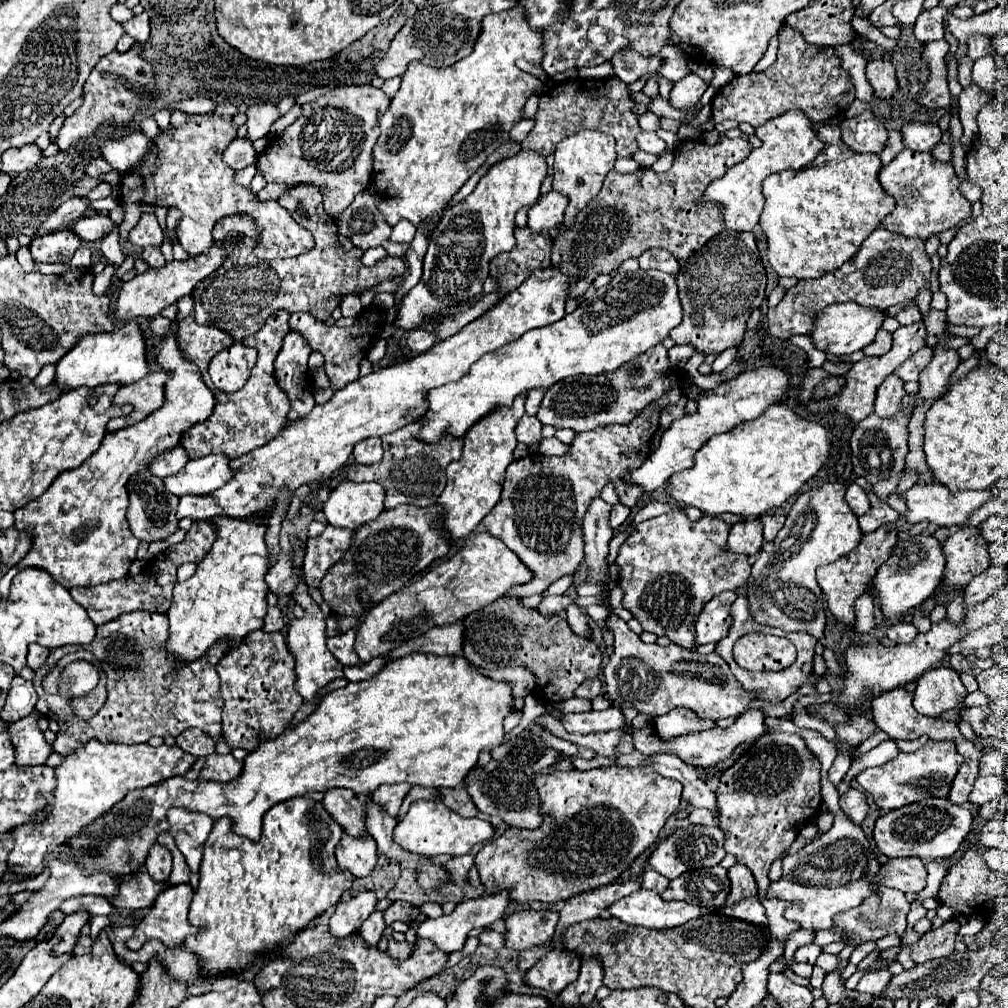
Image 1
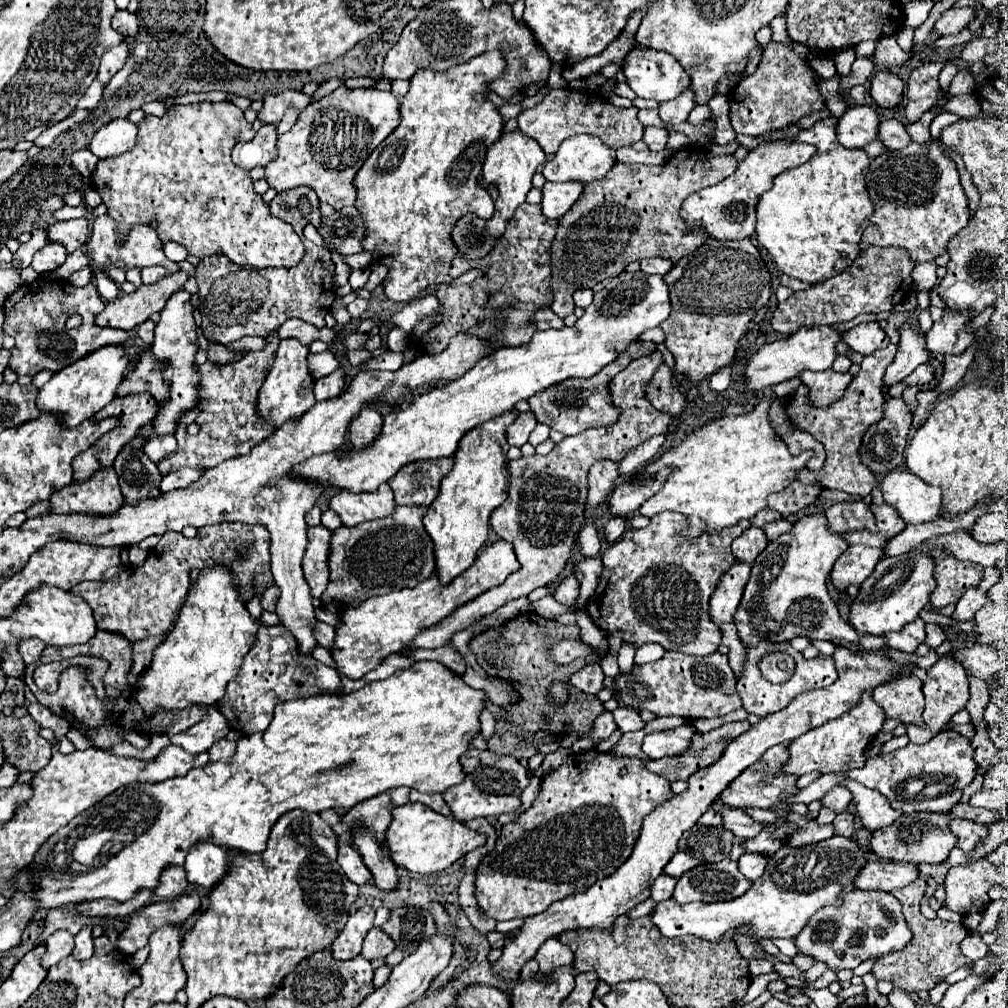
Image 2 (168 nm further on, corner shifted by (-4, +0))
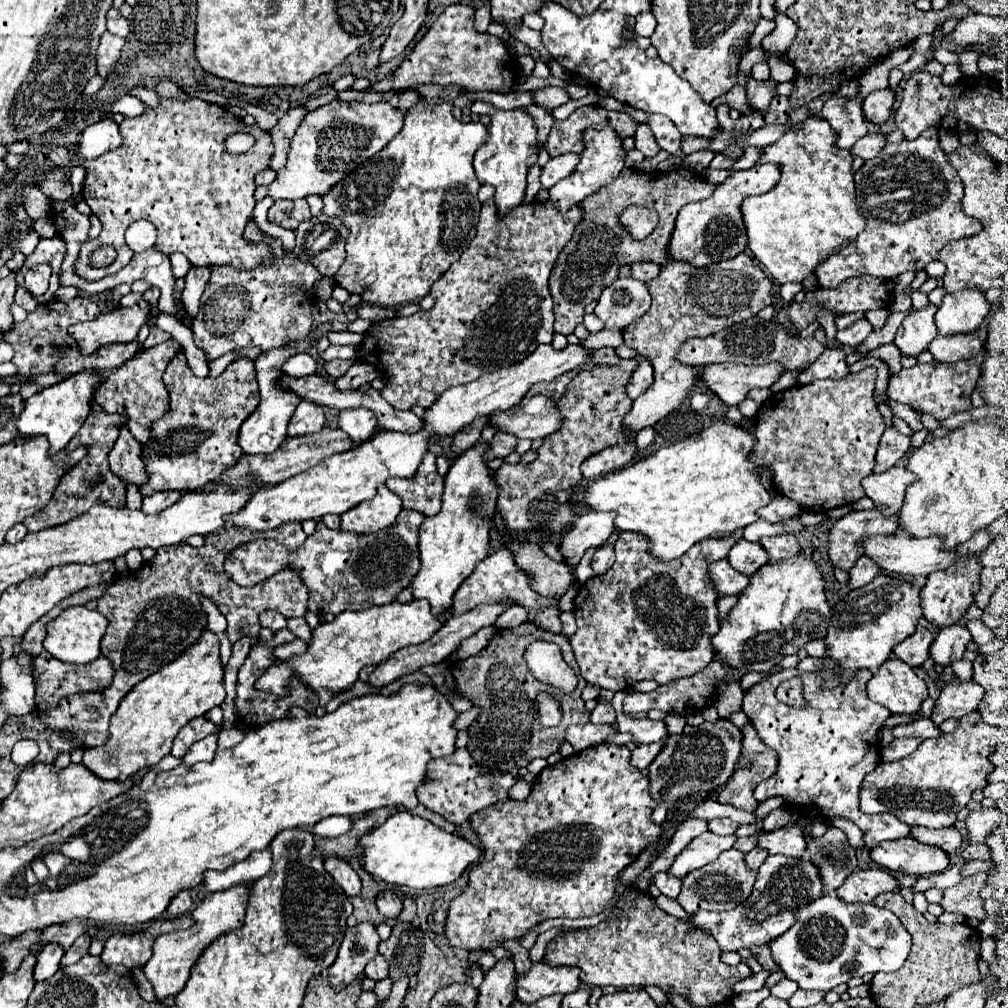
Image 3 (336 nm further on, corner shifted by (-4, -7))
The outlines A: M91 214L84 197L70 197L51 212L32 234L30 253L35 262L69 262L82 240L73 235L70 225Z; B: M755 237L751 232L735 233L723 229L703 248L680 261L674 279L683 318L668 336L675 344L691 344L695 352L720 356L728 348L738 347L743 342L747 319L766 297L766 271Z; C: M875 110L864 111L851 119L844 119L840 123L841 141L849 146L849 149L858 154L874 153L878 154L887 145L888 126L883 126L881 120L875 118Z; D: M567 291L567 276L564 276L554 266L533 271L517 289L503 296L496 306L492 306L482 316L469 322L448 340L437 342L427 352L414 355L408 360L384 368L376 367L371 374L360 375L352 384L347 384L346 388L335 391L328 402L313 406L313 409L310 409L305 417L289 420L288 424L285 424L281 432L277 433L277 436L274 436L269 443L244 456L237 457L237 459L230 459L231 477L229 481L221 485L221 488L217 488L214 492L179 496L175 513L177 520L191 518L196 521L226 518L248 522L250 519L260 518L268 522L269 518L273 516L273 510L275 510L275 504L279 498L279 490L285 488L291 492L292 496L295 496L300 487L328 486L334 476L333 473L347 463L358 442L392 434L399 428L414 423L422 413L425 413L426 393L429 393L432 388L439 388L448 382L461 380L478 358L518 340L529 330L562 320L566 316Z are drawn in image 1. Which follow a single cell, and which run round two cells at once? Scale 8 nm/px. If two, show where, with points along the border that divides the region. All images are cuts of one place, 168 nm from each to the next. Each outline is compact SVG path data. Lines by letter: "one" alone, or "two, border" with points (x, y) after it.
A: two, border (69, 229), (55, 230), (33, 239)
B: one
C: one
D: one

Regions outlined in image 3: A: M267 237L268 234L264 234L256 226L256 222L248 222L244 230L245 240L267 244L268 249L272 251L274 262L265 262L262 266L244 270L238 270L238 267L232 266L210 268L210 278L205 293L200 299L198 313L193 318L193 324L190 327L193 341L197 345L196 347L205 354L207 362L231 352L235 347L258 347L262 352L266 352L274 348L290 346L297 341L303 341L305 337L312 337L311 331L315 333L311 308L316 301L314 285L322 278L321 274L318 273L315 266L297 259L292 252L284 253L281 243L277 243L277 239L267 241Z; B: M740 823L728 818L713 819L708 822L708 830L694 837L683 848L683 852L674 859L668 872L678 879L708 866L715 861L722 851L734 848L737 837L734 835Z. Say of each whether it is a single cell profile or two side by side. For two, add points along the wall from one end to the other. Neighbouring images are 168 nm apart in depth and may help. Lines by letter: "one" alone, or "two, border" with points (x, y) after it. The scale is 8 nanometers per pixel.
A: one
B: two, border (707, 830), (721, 835), (733, 834)

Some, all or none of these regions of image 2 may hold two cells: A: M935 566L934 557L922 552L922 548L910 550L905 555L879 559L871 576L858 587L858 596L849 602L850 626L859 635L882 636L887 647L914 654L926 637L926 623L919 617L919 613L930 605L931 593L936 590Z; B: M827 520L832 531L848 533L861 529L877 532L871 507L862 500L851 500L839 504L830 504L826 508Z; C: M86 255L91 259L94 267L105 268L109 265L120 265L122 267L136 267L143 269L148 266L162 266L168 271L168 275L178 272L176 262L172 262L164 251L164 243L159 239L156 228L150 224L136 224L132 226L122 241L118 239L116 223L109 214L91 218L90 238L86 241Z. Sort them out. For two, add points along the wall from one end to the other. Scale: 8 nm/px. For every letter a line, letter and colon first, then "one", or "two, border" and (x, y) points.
A: two, border (918, 617), (907, 622), (899, 630), (887, 631), (884, 636)
B: one
C: one

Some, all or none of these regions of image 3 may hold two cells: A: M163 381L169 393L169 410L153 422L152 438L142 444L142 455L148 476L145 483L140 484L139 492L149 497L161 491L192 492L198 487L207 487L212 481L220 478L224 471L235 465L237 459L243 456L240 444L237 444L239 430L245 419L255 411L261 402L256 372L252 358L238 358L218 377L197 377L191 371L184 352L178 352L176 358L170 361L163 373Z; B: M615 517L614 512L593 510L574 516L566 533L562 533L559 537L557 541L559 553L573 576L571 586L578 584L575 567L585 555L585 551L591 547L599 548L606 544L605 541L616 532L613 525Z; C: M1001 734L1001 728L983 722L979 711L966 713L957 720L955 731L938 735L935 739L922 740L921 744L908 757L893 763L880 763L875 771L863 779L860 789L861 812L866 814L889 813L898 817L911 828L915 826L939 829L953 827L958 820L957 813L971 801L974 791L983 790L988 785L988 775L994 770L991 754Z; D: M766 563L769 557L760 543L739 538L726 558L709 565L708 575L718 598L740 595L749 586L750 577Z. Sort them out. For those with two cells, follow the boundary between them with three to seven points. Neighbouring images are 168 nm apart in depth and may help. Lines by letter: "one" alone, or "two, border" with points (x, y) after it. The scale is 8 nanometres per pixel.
A: one
B: one
C: one
D: two, border (726, 557), (734, 568), (746, 574), (749, 578)

